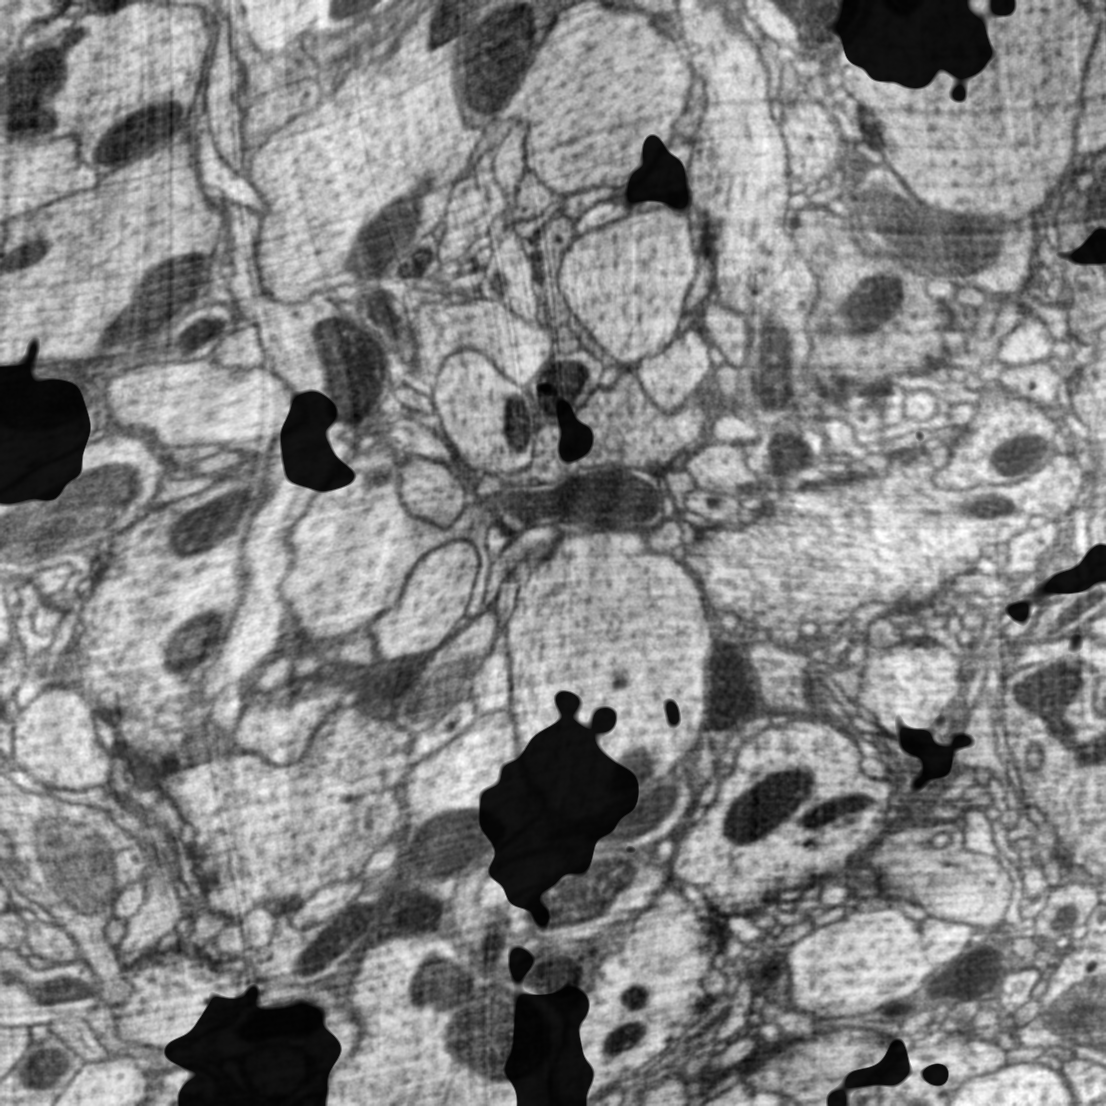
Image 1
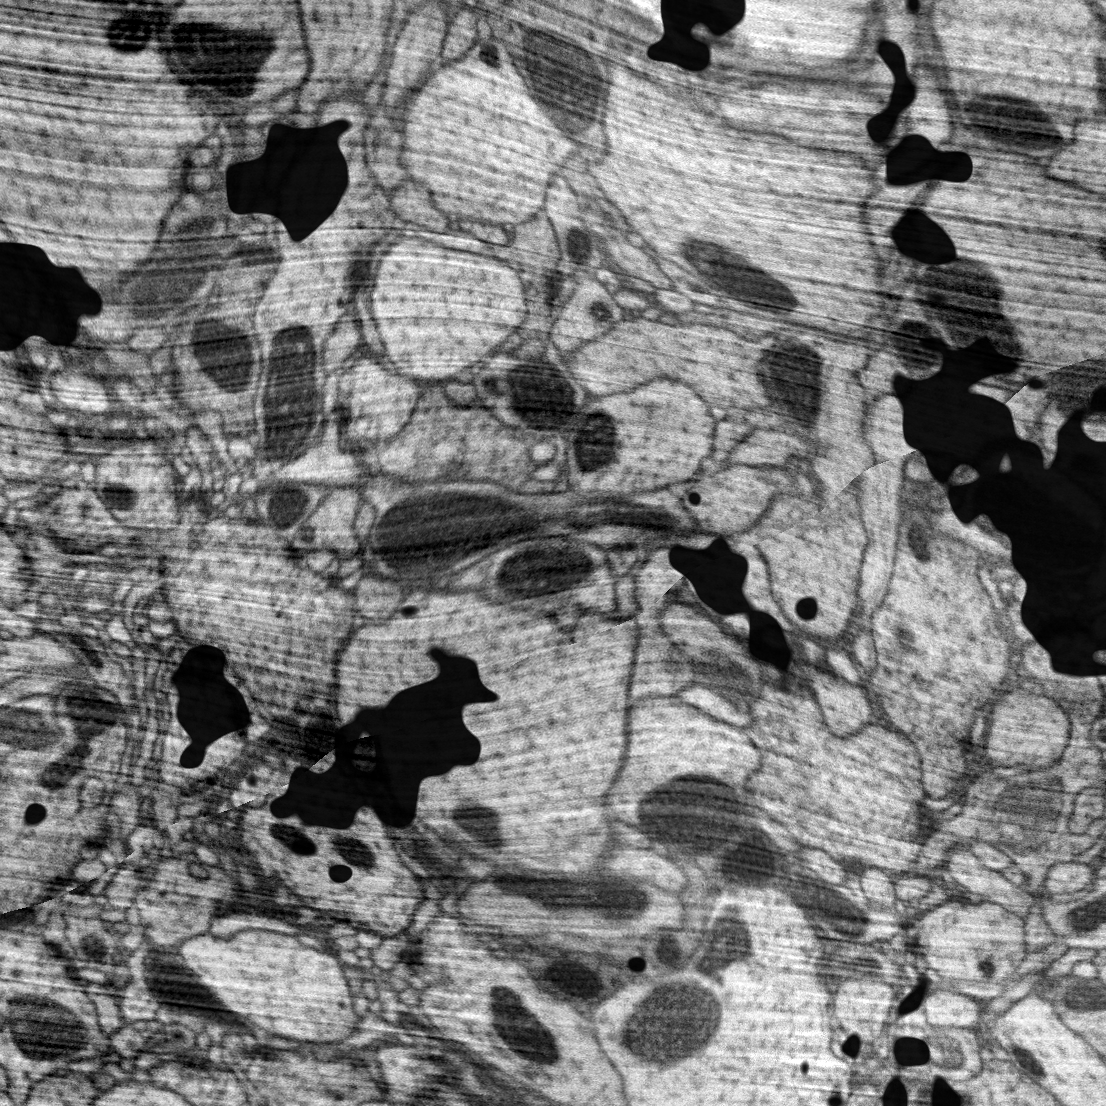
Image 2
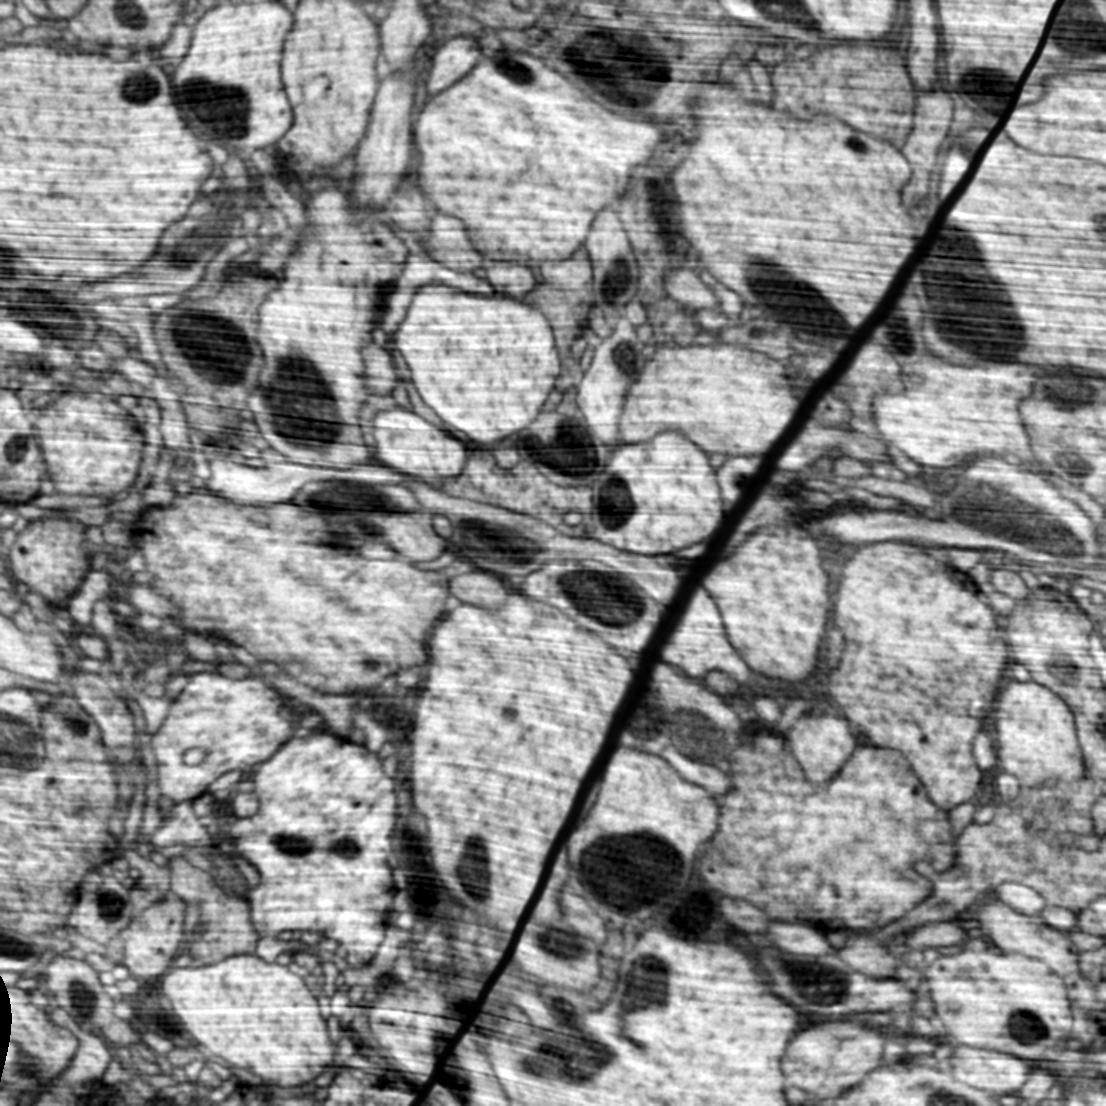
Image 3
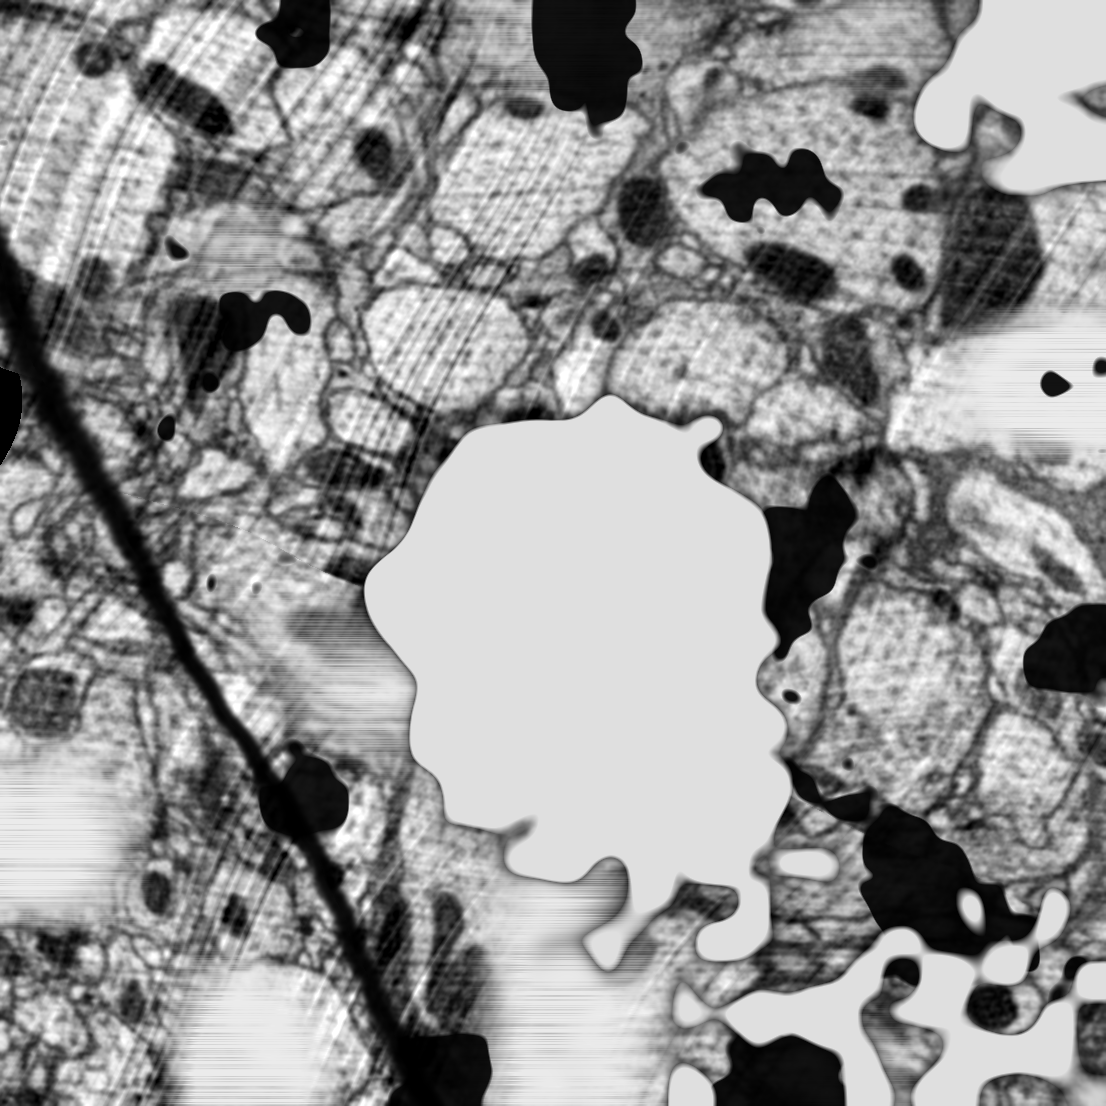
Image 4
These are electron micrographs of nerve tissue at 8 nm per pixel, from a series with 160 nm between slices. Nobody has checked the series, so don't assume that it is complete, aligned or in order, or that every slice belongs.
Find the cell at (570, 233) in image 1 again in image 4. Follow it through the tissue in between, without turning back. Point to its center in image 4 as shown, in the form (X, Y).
(543, 279)

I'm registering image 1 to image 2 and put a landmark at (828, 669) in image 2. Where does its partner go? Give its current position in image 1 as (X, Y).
(287, 699)

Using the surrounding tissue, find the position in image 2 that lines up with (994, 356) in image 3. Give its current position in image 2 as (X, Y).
(1001, 382)

